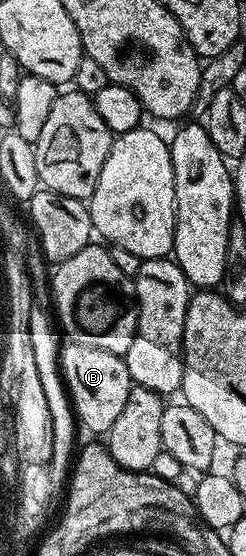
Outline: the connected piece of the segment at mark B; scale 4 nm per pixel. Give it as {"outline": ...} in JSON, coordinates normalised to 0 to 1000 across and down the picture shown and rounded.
{"outline":[[[301,617],[260,619],[248,628],[248,676],[297,730],[317,763],[370,779],[431,782],[476,761],[476,746],[508,734],[508,718],[541,691],[512,647],[443,631],[394,631],[394,624],[346,624]]]}

